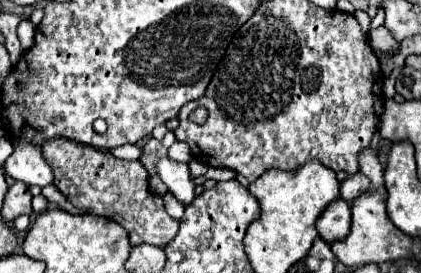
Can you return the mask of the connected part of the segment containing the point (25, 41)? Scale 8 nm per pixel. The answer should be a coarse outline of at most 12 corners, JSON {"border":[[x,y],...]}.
{"border":[[23,18],[17,36],[21,40],[21,48],[33,44],[35,34],[33,22]]}

